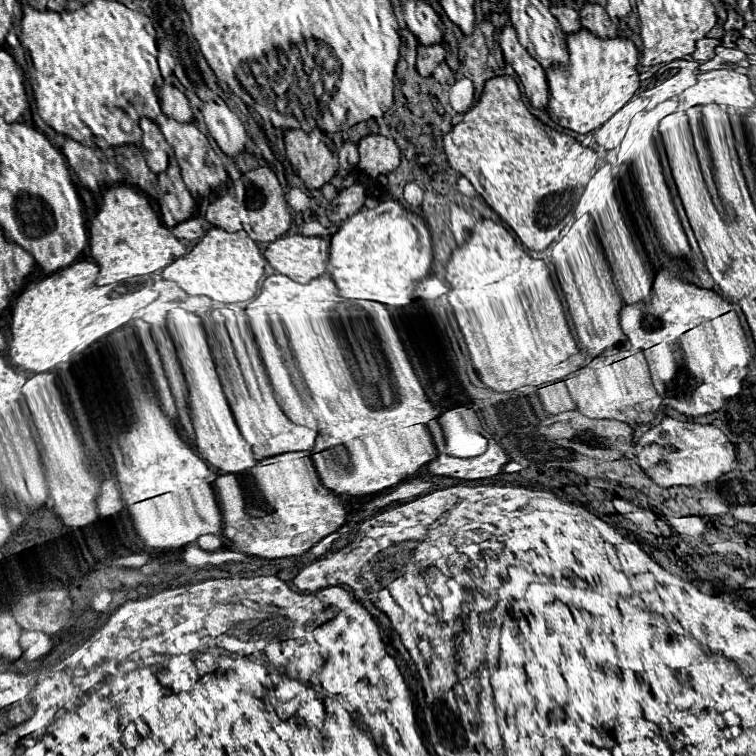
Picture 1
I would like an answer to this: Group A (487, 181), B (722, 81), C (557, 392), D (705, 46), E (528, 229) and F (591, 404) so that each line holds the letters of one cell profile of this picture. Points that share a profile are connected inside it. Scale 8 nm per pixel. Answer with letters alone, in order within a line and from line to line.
A E
B
C
D
F

